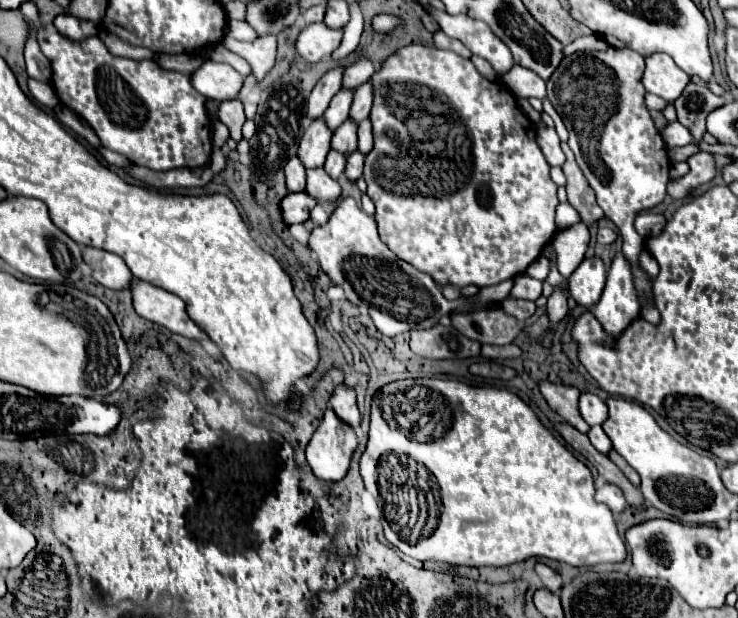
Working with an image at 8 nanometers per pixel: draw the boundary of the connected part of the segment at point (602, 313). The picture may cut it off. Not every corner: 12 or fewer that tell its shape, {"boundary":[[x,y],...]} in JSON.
{"boundary":[[613,259],[593,315],[619,337],[639,317],[633,275]]}

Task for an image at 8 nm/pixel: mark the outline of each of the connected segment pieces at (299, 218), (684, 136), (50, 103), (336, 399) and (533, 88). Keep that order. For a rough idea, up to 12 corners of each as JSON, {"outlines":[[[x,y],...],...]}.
{"outlines":[[[289,193],[281,201],[287,225],[303,223],[315,207],[309,193]],[[679,121],[667,123],[661,137],[667,147],[697,143]],[[29,79],[31,97],[53,109],[59,103],[51,85]],[[341,385],[335,389],[329,407],[335,415],[359,427],[361,415],[355,393]],[[515,65],[501,83],[515,97],[545,97],[545,81]]]}

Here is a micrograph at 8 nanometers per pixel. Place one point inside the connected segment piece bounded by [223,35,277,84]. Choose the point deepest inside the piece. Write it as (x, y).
(261, 53)

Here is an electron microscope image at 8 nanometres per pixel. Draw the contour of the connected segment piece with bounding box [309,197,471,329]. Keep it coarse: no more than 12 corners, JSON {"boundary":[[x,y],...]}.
{"boundary":[[351,197],[311,231],[331,281],[415,329],[451,309]]}

